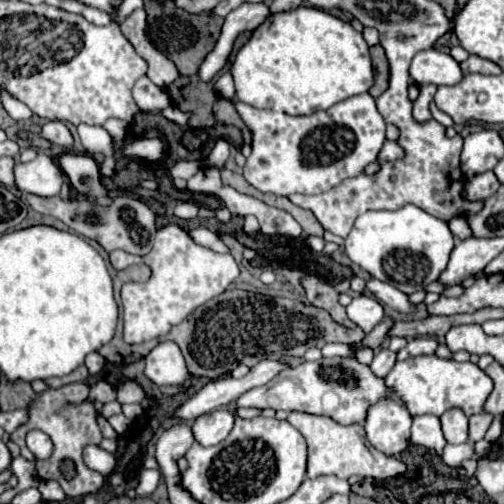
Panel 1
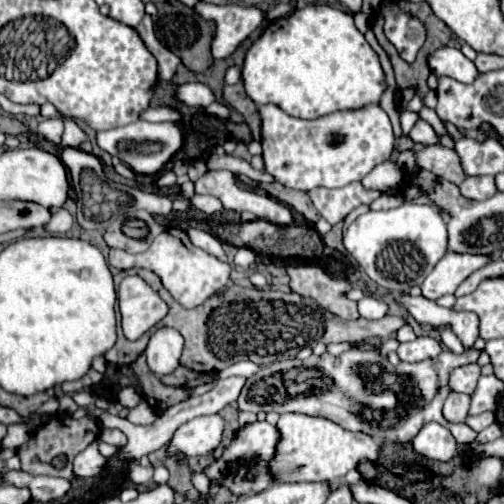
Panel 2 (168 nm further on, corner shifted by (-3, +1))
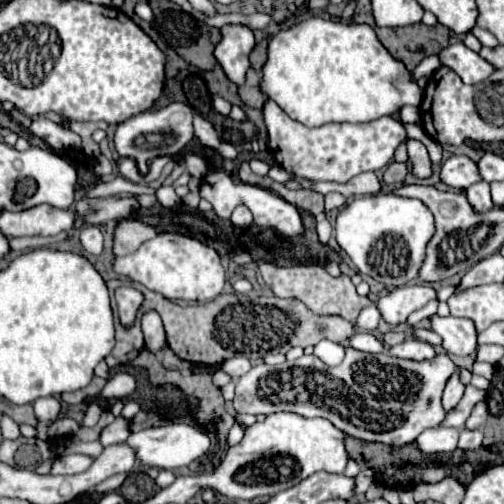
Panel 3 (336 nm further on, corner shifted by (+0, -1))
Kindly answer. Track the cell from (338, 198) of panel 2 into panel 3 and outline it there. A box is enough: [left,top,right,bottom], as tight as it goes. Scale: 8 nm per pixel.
[325,193,347,211]

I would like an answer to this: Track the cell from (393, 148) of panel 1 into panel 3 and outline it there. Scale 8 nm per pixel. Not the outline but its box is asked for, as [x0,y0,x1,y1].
[441,155,483,189]

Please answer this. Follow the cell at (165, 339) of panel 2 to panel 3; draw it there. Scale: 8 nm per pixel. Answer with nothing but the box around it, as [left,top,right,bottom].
[141,311,167,353]

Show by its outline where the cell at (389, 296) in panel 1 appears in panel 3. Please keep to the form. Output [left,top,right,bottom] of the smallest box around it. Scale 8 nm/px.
[431,317,477,355]

